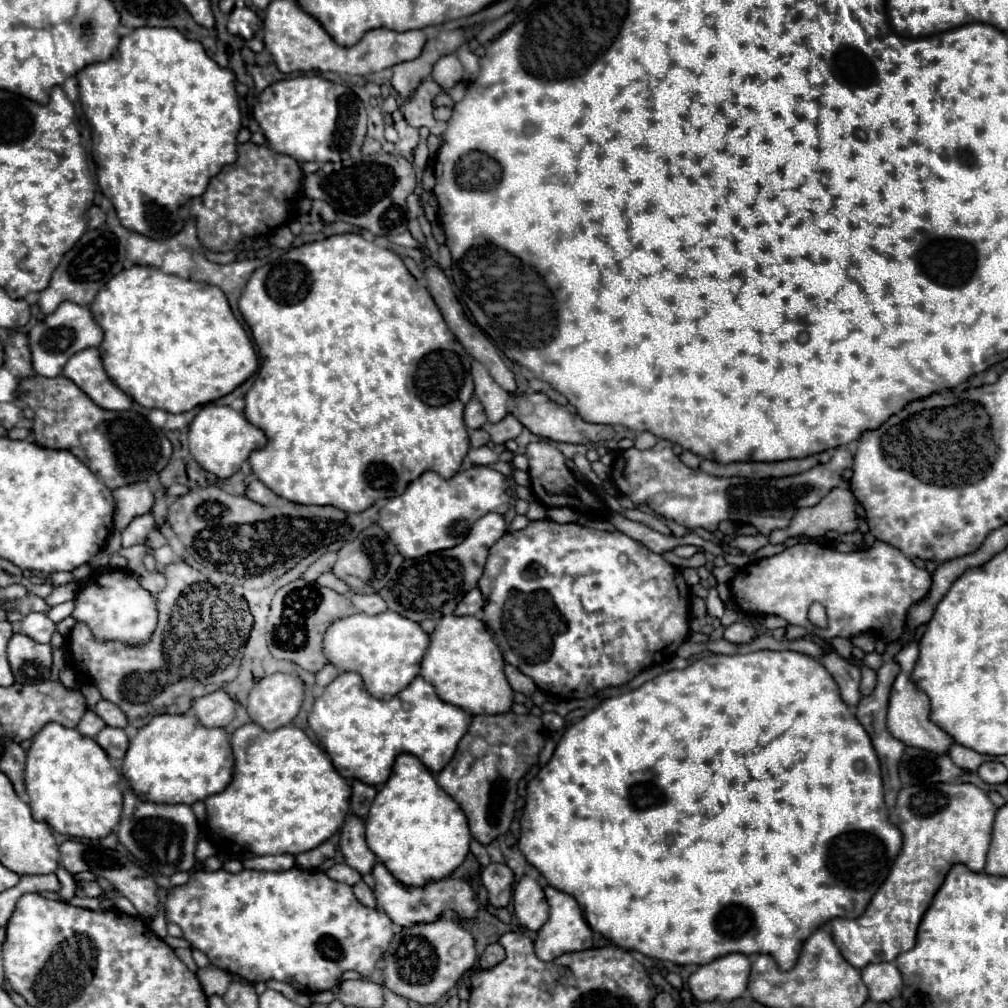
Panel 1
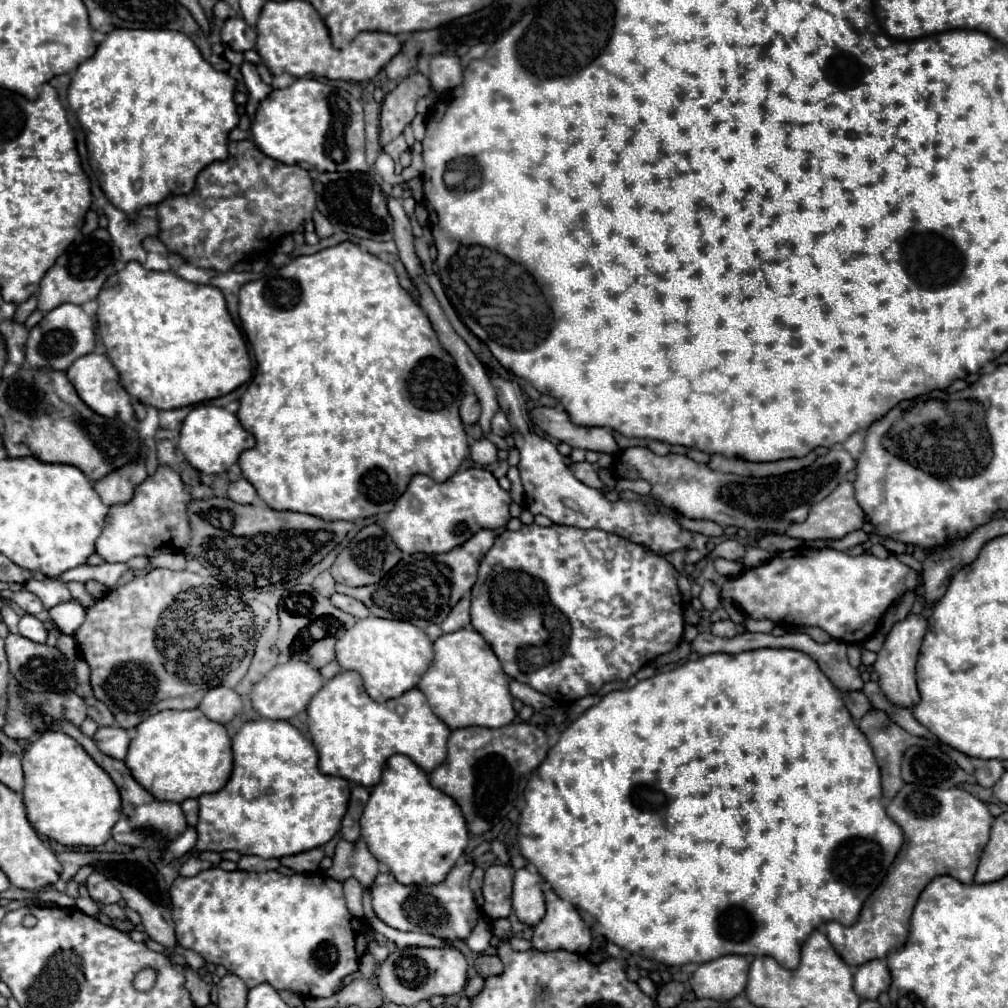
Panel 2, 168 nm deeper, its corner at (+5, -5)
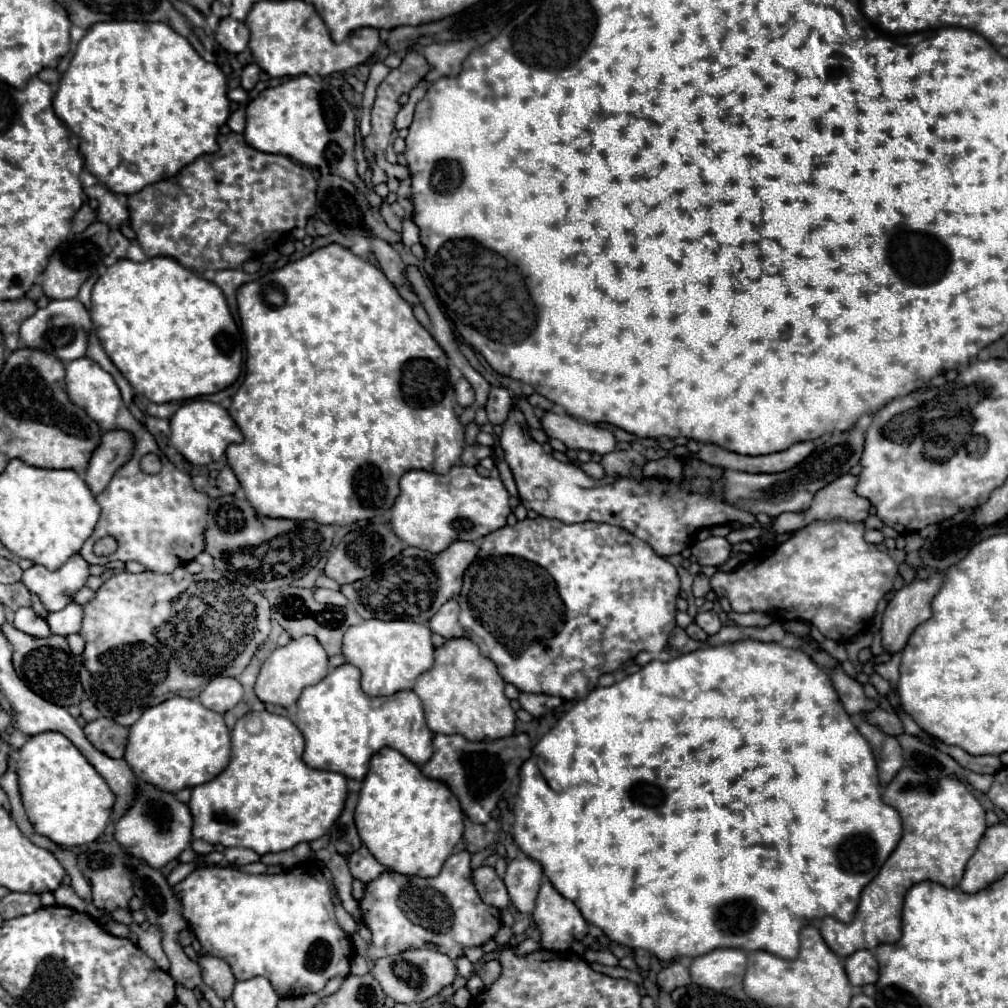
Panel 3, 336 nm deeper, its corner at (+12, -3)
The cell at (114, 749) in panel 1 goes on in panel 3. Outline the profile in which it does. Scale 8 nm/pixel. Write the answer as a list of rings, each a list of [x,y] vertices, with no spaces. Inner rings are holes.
[[[99,717],[91,723],[85,725],[85,735],[93,747],[97,747],[101,753],[113,757],[113,759],[123,759],[125,745],[127,745],[127,729],[121,727],[119,723],[113,723],[113,719]]]

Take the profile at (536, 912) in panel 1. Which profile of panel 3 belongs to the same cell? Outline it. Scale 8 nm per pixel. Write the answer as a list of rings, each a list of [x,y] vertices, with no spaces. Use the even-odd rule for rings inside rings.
[[[521,855],[509,861],[503,881],[513,905],[521,913],[533,911],[535,897],[541,887],[541,879],[543,879],[543,869],[535,859]]]

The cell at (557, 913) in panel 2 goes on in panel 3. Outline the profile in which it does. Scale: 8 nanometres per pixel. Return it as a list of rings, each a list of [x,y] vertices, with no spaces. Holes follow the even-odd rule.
[[[549,881],[541,885],[531,915],[543,935],[541,947],[549,951],[567,951],[573,941],[583,939],[587,933],[587,921],[577,905],[557,893]]]

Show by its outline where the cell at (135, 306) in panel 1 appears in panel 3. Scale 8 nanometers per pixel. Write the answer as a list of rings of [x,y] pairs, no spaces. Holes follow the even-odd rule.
[[[151,257],[143,263],[119,259],[107,267],[107,273],[97,279],[91,293],[91,319],[103,351],[125,375],[131,387],[153,403],[183,401],[217,393],[229,387],[241,373],[241,333],[229,313],[223,291],[215,283],[177,263],[177,259]]]

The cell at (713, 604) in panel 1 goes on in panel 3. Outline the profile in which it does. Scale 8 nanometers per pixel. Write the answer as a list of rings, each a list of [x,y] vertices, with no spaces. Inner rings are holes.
[[[699,573],[699,575],[695,577],[695,581],[693,581],[693,595],[695,595],[695,597],[705,597],[709,591],[711,591],[711,587],[709,587],[709,577],[703,575],[703,573]]]

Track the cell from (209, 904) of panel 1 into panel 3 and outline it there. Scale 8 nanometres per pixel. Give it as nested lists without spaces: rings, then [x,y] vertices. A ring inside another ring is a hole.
[[[303,863],[279,875],[249,875],[237,869],[205,867],[195,869],[179,885],[175,885],[173,891],[183,903],[183,917],[203,949],[209,955],[227,961],[237,981],[261,975],[271,981],[279,997],[303,997],[307,993],[323,991],[329,979],[349,973],[353,943],[351,937],[337,925],[331,889],[315,863]]]

